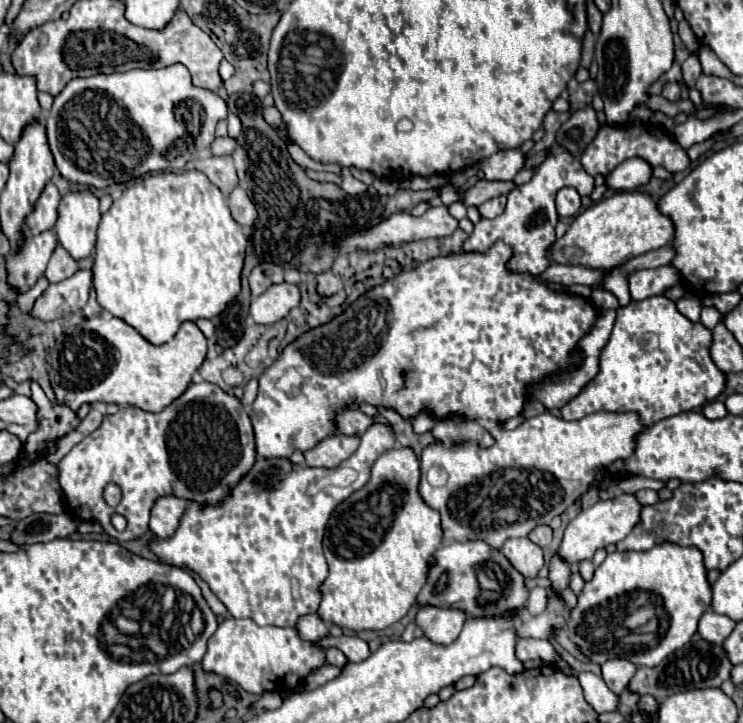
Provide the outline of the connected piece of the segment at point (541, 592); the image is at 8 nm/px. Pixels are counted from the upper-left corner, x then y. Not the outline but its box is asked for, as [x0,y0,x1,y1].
[525,587,548,613]

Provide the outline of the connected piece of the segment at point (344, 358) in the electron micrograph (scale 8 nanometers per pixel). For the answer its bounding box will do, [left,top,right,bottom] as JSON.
[252,241,598,457]

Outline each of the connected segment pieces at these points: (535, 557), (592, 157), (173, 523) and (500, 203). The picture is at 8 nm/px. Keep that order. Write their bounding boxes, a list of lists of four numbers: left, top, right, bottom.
[[500,539,544,577],[580,125,690,177],[150,497,188,539],[478,195,506,219]]

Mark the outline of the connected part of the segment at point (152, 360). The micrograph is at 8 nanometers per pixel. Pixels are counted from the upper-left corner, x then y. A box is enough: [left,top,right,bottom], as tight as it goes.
[50,315,208,413]

